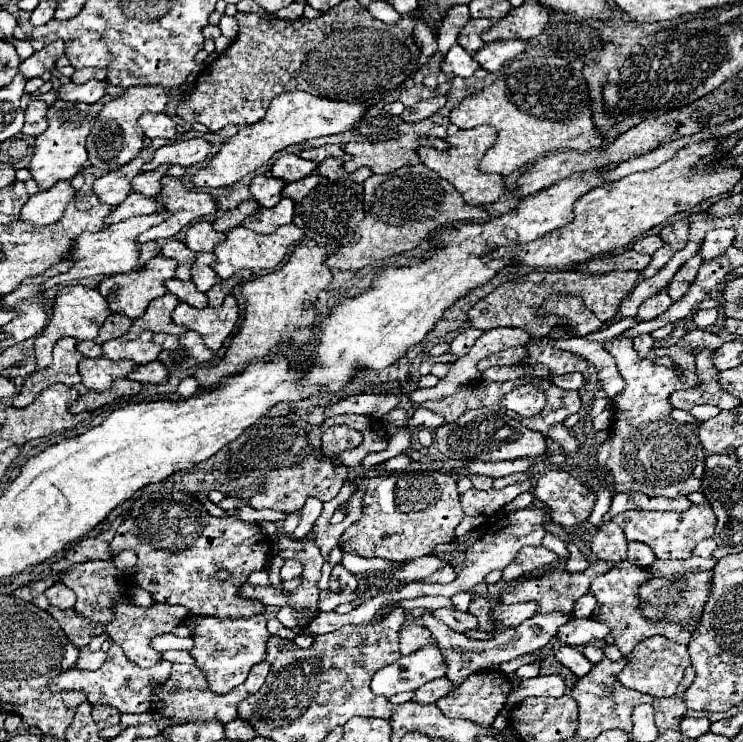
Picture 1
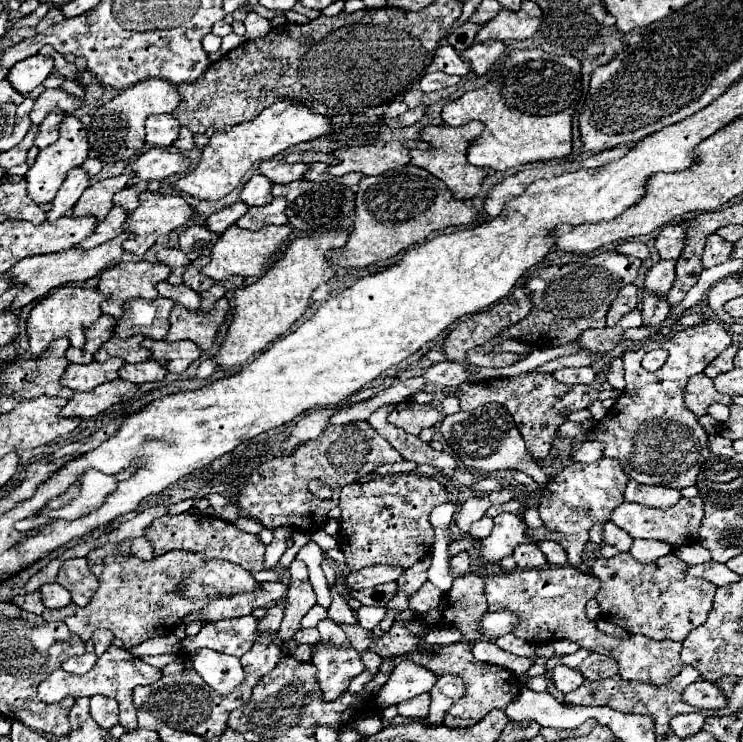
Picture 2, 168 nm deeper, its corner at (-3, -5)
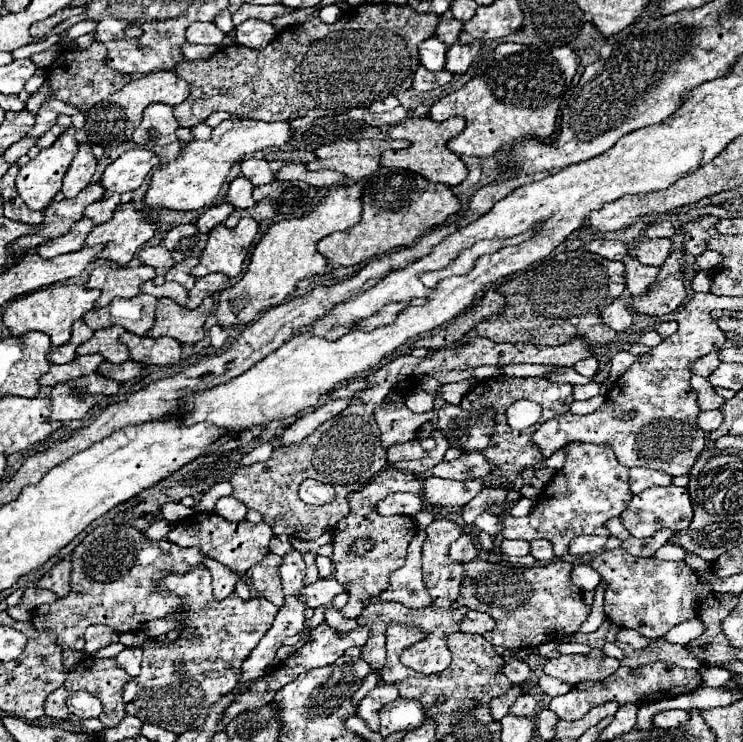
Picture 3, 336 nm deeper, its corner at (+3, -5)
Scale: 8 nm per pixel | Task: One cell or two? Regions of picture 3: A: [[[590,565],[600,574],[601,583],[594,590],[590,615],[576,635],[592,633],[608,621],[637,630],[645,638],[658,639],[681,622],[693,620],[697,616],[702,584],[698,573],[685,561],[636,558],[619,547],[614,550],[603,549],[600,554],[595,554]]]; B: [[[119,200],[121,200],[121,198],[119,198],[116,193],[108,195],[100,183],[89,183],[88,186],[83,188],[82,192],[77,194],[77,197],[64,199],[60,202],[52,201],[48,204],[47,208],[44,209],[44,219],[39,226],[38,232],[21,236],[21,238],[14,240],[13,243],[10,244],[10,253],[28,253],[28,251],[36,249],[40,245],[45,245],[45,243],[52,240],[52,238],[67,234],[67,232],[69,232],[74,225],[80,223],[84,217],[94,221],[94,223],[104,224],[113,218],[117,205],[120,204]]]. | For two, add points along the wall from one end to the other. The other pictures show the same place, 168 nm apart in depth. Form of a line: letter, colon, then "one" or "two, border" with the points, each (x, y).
A: two, border (602, 581), (604, 585), (603, 613), (606, 620)
B: two, border (107, 195), (93, 201), (84, 210), (84, 216)

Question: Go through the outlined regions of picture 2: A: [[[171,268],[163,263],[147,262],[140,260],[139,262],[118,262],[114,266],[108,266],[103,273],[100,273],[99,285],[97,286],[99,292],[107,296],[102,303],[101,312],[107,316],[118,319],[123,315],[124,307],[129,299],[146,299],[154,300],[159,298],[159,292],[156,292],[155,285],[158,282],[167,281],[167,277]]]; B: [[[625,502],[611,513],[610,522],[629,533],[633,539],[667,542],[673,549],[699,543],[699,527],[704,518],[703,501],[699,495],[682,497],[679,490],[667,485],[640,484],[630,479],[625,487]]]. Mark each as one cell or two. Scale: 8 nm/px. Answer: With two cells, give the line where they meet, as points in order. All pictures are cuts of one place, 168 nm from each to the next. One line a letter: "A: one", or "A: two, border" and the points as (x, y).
A: one
B: two, border (682, 497), (664, 508), (651, 507), (635, 501), (626, 501)

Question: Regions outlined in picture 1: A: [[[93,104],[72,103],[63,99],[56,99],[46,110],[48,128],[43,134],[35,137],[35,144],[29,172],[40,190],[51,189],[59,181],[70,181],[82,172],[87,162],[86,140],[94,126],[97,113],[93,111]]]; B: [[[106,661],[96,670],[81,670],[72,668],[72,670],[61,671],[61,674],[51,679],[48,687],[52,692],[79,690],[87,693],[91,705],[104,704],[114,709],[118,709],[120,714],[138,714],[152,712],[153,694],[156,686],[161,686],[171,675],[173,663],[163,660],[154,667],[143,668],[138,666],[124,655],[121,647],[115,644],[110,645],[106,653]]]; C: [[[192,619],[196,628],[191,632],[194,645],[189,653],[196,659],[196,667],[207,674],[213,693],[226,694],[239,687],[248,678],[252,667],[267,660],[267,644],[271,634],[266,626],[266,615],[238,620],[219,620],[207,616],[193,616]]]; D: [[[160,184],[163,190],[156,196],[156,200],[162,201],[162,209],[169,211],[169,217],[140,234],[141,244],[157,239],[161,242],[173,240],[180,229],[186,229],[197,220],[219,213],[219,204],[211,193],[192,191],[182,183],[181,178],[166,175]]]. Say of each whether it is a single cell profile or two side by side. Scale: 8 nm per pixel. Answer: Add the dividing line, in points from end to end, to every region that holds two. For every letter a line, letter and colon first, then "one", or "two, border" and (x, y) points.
A: one
B: one
C: one
D: one

